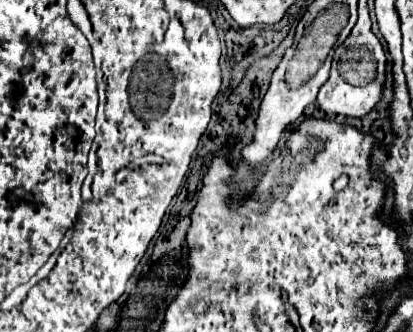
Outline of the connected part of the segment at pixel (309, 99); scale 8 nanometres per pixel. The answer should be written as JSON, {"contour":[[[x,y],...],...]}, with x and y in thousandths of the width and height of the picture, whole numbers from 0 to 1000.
{"contour":[[[685,175],[685,193],[676,193],[676,205],[661,217],[651,271],[646,271],[637,307],[632,307],[632,331],[627,331],[627,355],[622,355],[622,392],[617,392],[617,422],[603,440],[588,446],[588,476],[603,482],[603,488],[632,488],[632,482],[642,482],[671,446],[671,428],[676,428],[685,392],[709,361],[719,361],[734,343],[738,319],[748,319],[748,313],[763,307],[772,265],[797,235],[797,193],[782,193],[782,205],[772,211],[772,223],[763,223],[763,235],[748,235],[748,247],[738,247],[734,265],[719,265],[719,271],[700,271],[690,259],[690,217],[695,217],[695,175]]]}

